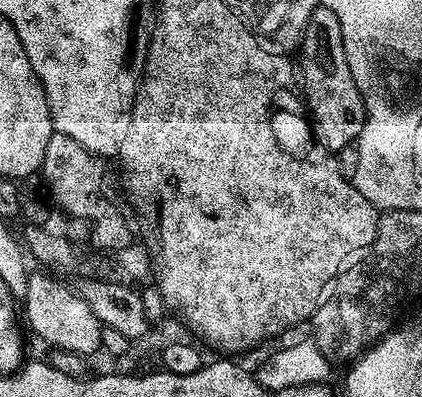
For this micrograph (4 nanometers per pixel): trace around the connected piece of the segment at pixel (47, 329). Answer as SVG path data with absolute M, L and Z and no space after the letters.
M38 270L35 274L27 275L26 318L30 328L43 340L50 344L51 349L63 348L66 352L74 352L83 358L89 357L89 352L98 352L102 347L102 329L104 325L98 321L96 314L92 314L92 306L84 302L73 287L70 288L62 280L49 276L49 271Z

